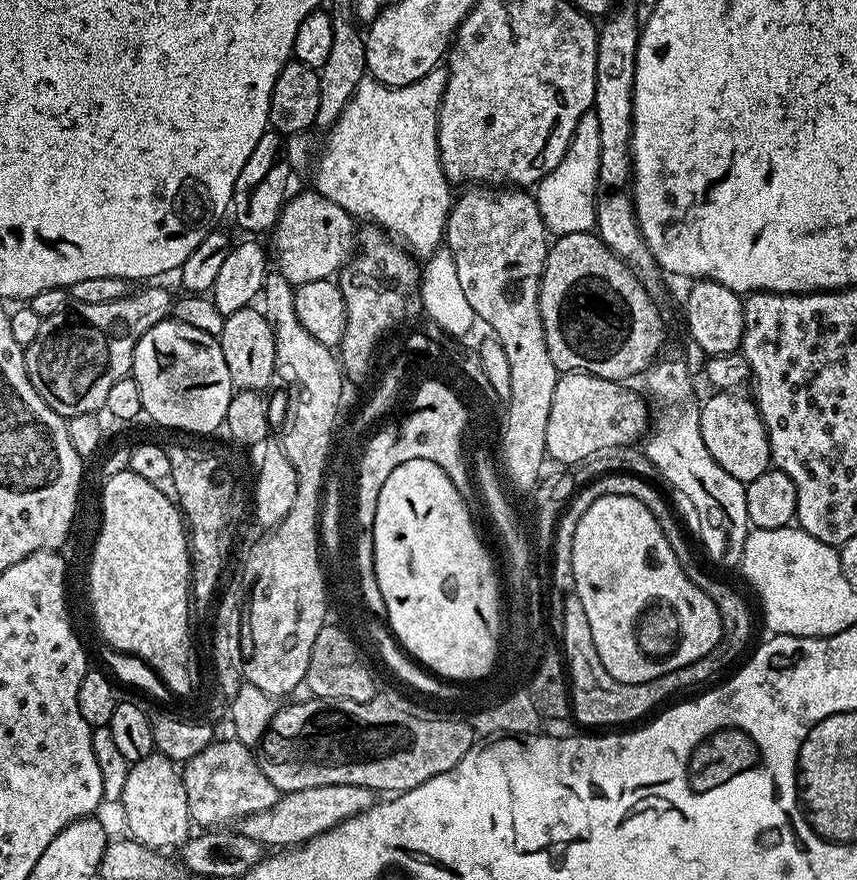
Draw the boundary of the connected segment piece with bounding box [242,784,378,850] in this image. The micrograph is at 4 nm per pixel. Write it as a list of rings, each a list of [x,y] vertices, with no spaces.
[[[310,786],[310,790],[283,793],[273,808],[245,817],[242,832],[250,839],[257,840],[262,846],[268,847],[269,844],[272,850],[284,850],[289,846],[299,846],[307,840],[313,840],[315,836],[321,836],[326,830],[370,810],[377,803],[377,793],[366,786]]]

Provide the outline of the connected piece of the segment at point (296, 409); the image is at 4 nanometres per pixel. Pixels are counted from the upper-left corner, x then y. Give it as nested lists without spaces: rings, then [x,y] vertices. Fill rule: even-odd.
[[[269,271],[264,278],[262,293],[262,311],[266,319],[272,323],[272,333],[276,339],[276,374],[275,379],[281,380],[288,387],[288,413],[284,416],[284,433],[278,436],[278,443],[298,476],[303,475],[306,466],[300,456],[330,456],[332,449],[332,427],[336,424],[336,411],[340,408],[340,399],[344,396],[344,384],[340,381],[340,364],[336,361],[336,352],[326,347],[318,338],[314,338],[298,322],[298,314],[294,310],[294,288],[288,279],[279,271]]]

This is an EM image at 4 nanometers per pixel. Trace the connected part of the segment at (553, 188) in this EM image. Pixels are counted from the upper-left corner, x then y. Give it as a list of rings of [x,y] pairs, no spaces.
[[[589,110],[578,122],[568,143],[566,154],[552,172],[547,173],[539,184],[535,185],[536,205],[544,226],[556,236],[590,232],[596,226],[596,193],[598,191],[598,166],[602,150],[602,134],[598,126],[595,111]]]

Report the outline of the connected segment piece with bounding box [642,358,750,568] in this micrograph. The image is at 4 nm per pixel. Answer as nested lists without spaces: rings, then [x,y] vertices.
[[[657,359],[643,377],[654,421],[643,441],[642,451],[648,464],[654,466],[687,501],[680,509],[683,521],[702,542],[709,558],[726,568],[737,567],[750,531],[746,514],[746,486],[732,474],[727,474],[715,462],[710,450],[706,450],[706,442],[702,442],[701,401],[696,400],[696,392],[692,389],[687,362],[664,359]]]

